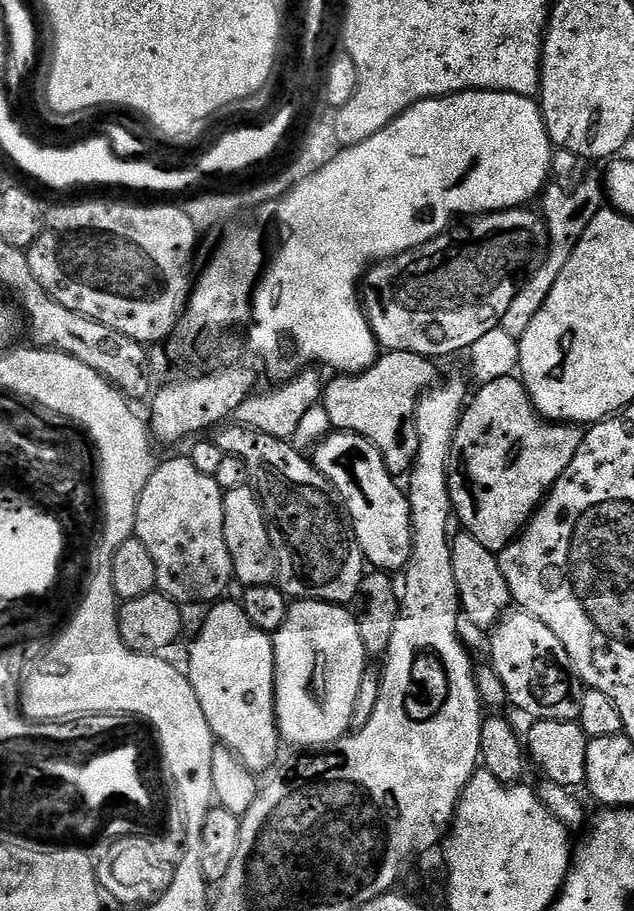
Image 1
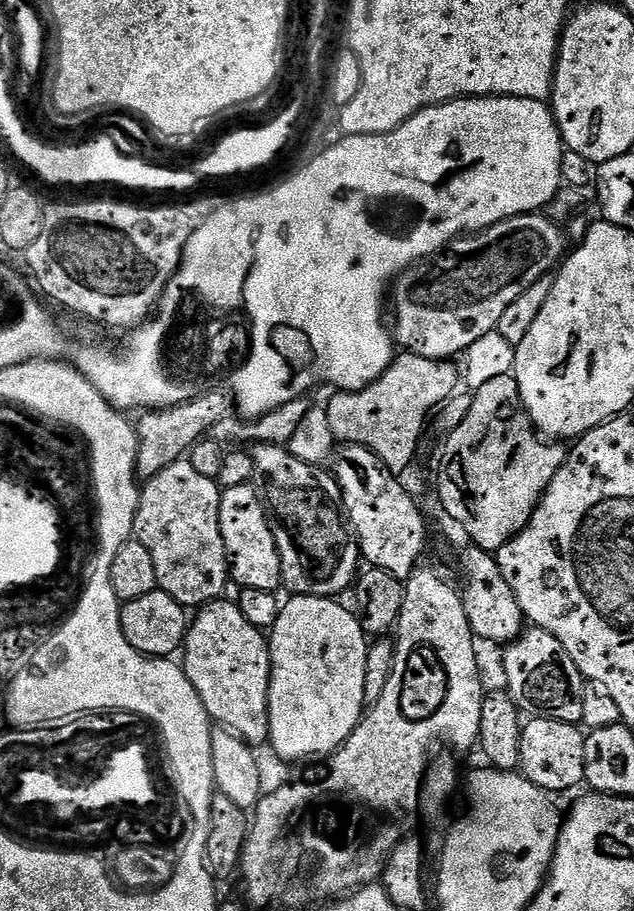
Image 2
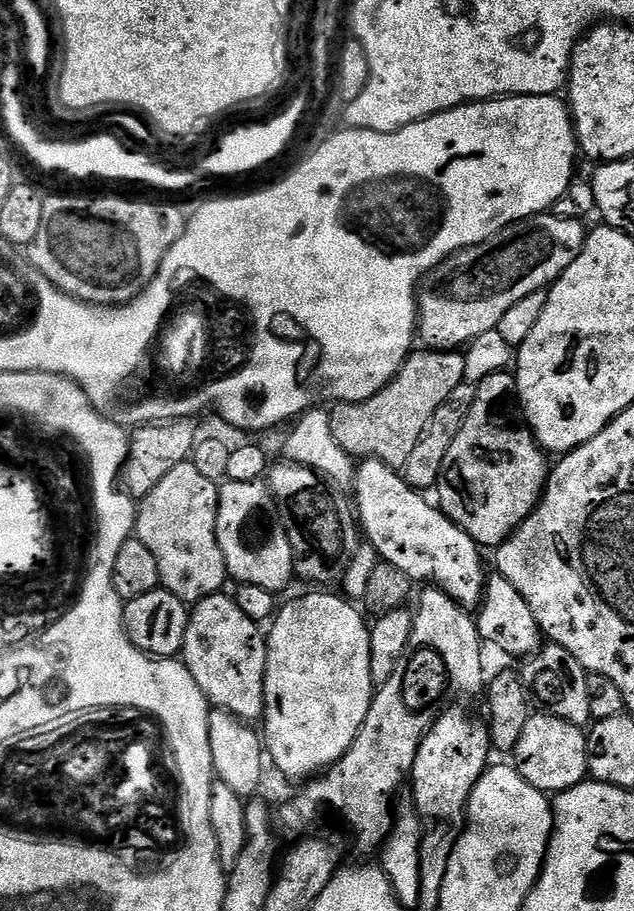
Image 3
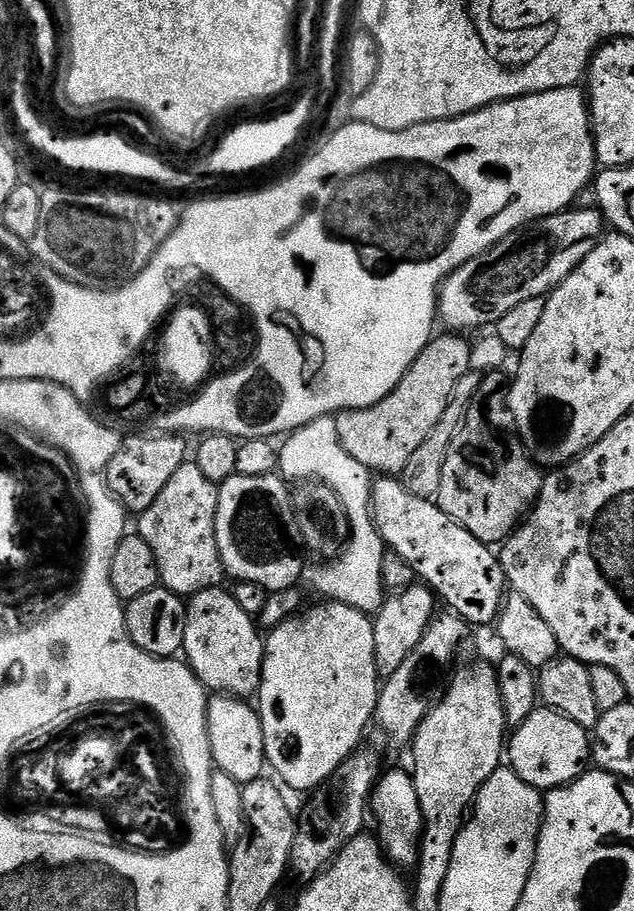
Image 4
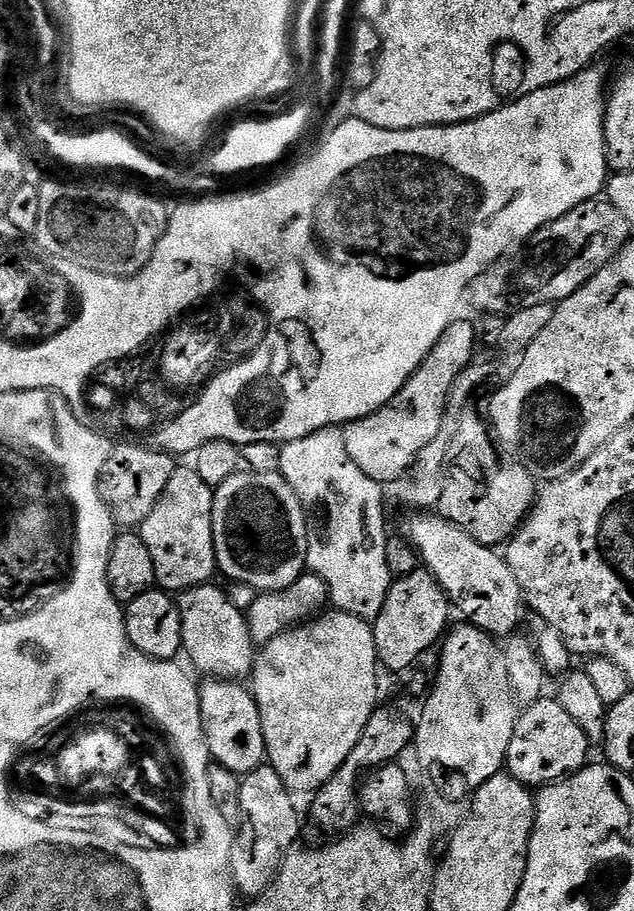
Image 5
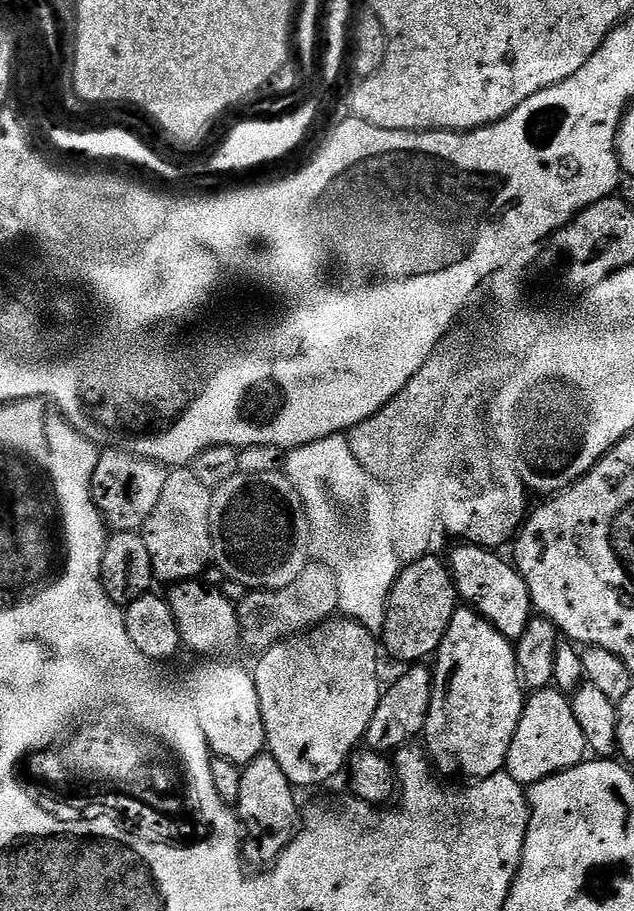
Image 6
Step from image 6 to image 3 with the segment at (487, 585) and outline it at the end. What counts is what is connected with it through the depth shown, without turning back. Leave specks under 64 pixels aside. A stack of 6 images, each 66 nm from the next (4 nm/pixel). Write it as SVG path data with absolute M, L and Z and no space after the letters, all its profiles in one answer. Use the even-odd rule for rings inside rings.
M363 460L354 468L354 489L356 488L356 500L354 499L354 512L369 544L377 557L383 562L396 566L399 571L408 575L413 582L428 580L435 587L442 589L454 602L469 610L481 607L484 600L486 583L486 571L482 562L482 550L472 538L437 505L432 505L423 497L421 491L409 486L403 475L388 464L380 460Z

